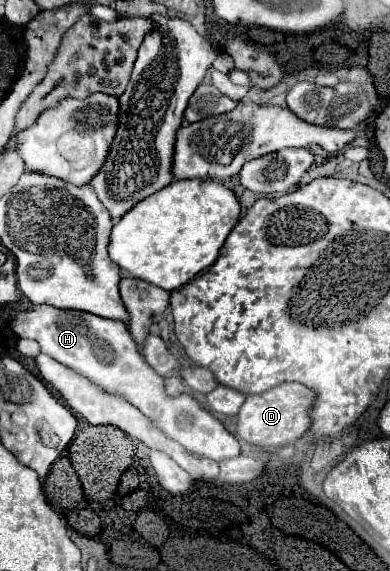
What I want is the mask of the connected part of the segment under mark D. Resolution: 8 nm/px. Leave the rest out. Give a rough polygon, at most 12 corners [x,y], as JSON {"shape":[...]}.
{"shape":[[298,382],[248,396],[236,432],[286,446],[310,426],[314,392]]}

